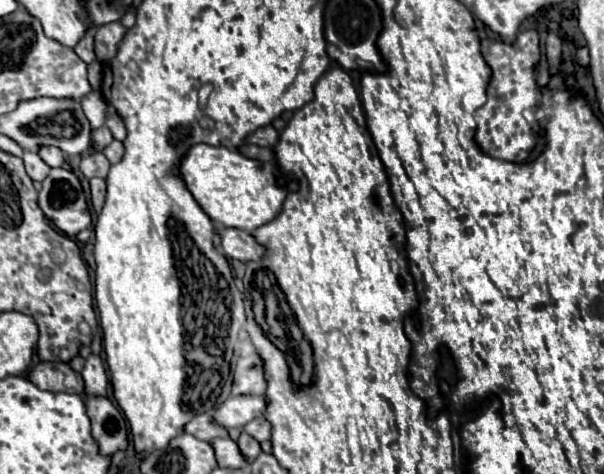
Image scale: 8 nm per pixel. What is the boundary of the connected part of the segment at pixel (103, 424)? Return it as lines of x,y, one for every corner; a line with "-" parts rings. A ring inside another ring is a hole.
106,397
86,399
92,437
98,443
100,455
114,455
128,447
128,423
118,407

